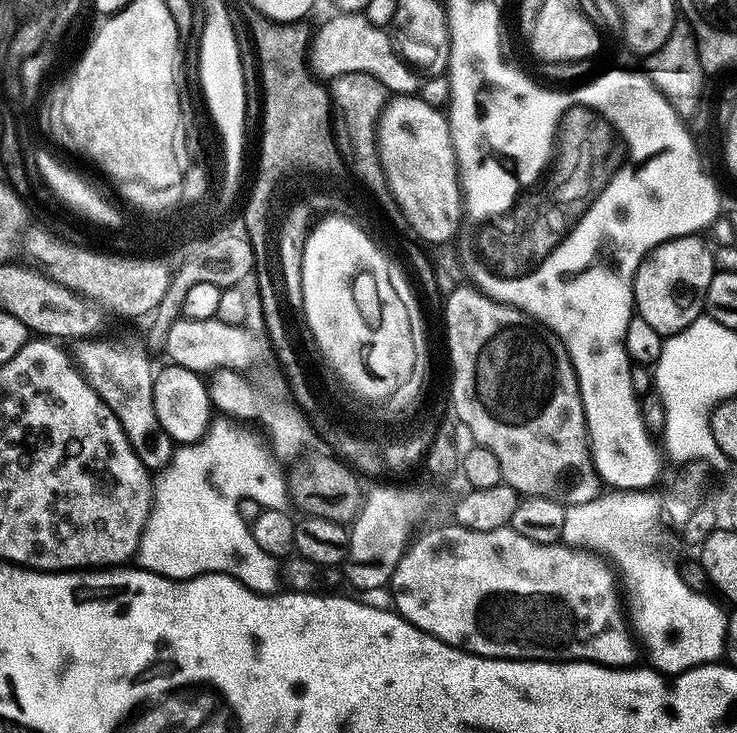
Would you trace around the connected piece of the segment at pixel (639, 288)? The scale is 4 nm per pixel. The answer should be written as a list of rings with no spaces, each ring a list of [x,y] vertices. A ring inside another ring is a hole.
[[[699,235],[679,236],[651,248],[638,266],[632,283],[632,303],[635,315],[646,318],[662,337],[673,336],[705,311],[706,290],[710,290],[710,278],[718,271],[713,249],[700,241]]]

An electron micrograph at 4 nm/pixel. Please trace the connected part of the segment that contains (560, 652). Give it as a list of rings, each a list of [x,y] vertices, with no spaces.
[[[448,522],[445,528],[436,528],[424,537],[413,539],[407,552],[398,562],[390,581],[392,600],[395,611],[403,620],[409,620],[426,634],[446,642],[450,646],[460,648],[464,652],[472,652],[475,656],[485,656],[491,660],[587,660],[589,664],[602,664],[609,668],[627,668],[635,665],[636,644],[632,641],[632,632],[624,621],[624,612],[620,609],[620,596],[616,593],[616,580],[612,577],[613,569],[603,555],[592,550],[569,546],[563,542],[543,544],[530,542],[523,534],[518,534],[511,526],[498,530],[466,530],[459,528],[455,522]]]

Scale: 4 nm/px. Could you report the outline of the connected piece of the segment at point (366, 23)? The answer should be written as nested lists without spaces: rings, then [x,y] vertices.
[[[340,12],[335,15],[321,26],[317,34],[315,31],[310,42],[310,64],[321,77],[361,72],[378,78],[378,82],[382,82],[382,86],[396,96],[419,93],[422,80],[417,69],[400,57],[391,35],[385,29],[374,26],[374,22],[358,12]]]

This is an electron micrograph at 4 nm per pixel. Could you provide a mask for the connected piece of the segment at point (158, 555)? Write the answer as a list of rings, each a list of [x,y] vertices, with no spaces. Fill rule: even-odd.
[[[222,422],[222,430],[220,430],[220,432],[215,432],[215,430],[210,428],[207,435],[205,435],[199,443],[192,444],[192,450],[186,450],[184,448],[184,454],[179,454],[180,458],[178,458],[178,460],[172,460],[172,463],[159,473],[158,479],[154,484],[152,512],[148,516],[144,534],[140,539],[140,551],[138,553],[139,567],[146,569],[147,572],[153,572],[154,574],[165,576],[171,580],[193,580],[195,576],[201,576],[207,572],[221,572],[230,578],[234,578],[238,582],[242,582],[250,591],[261,594],[275,593],[277,589],[281,587],[281,585],[279,586],[280,582],[282,584],[281,565],[278,563],[277,557],[266,554],[266,550],[262,550],[262,546],[258,546],[258,542],[254,542],[254,534],[252,533],[249,521],[244,520],[240,513],[240,502],[247,499],[257,500],[264,508],[285,510],[290,504],[290,484],[287,479],[284,481],[284,476],[280,473],[279,466],[281,467],[281,465],[278,463],[277,457],[273,455],[263,443],[260,445],[244,428],[247,427],[240,426],[234,430],[230,430],[230,422]],[[182,458],[192,458],[192,464],[190,464],[190,466],[182,466]]]

